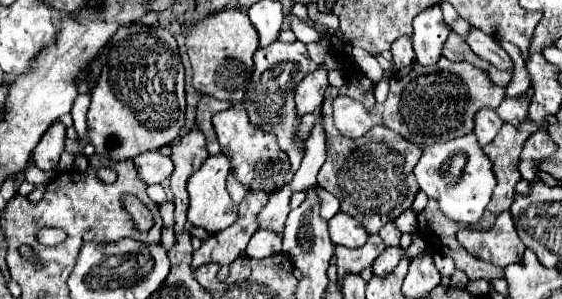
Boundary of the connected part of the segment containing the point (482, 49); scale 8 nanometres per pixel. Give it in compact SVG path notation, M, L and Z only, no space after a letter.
M471 30L471 34L469 34L469 38L467 38L467 44L471 46L471 50L479 56L479 58L483 58L483 60L487 60L487 62L491 62L495 68L499 68L499 70L503 70L503 72L513 72L513 60L511 60L511 56L497 44L497 40L495 38L491 38L491 36L487 36L485 32L481 32L481 30Z

